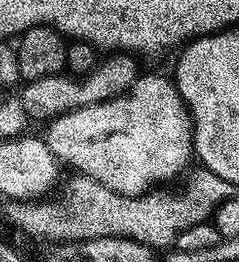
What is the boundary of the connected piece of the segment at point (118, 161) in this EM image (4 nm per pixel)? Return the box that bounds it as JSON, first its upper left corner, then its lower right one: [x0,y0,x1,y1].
[43,74,194,195]

